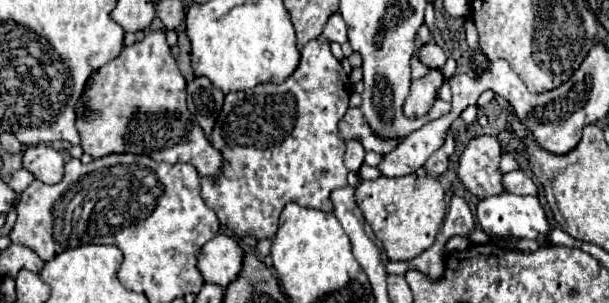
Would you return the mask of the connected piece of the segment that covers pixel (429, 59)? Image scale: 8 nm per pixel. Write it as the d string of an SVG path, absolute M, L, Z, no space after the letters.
M427 42L419 48L419 60L429 68L441 68L447 62L447 56L441 46L437 46L435 42Z

